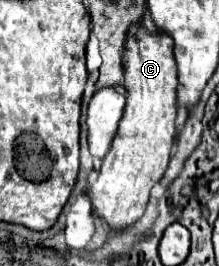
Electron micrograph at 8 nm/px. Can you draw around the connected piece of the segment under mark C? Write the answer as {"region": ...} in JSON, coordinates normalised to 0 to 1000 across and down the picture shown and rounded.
{"region":[[[653,75],[598,90],[571,150],[562,271],[580,391],[543,459],[507,564],[470,594],[443,684],[406,707],[425,789],[507,865],[616,842],[671,774],[689,707],[735,677],[799,534],[808,444],[808,256],[790,226],[790,143],[717,105],[671,105]]]}

